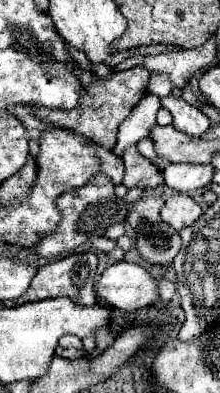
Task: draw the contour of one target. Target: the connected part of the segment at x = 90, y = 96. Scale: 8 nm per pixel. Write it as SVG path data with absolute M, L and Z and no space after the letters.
M133 67L121 73L113 73L109 79L97 79L91 85L81 87L81 101L75 109L49 109L39 105L29 105L31 113L43 123L51 123L57 127L67 127L91 137L97 145L105 149L113 149L117 145L118 126L128 117L131 109L141 101L147 91L149 71L143 67Z

